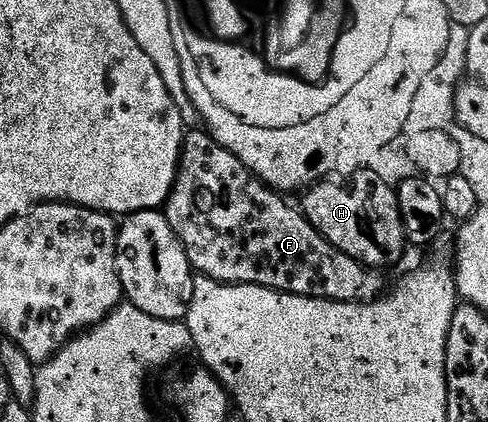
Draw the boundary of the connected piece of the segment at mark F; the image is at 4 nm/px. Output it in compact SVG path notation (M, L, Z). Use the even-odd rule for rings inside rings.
M198 127L186 132L185 143L181 148L181 164L177 171L177 182L173 184L173 191L169 195L169 200L163 206L163 212L165 218L171 223L175 235L183 243L189 264L202 277L225 281L229 285L262 285L268 289L278 289L281 293L294 293L300 297L324 297L330 301L364 301L372 303L386 292L387 286L385 286L384 279L381 278L384 277L382 270L364 265L362 261L351 259L351 255L339 251L309 222L300 208L293 206L292 209L285 201L288 200L277 190L270 189L254 173L249 172L249 168L238 157L231 155L231 151L227 151L227 147L220 145L209 131Z

